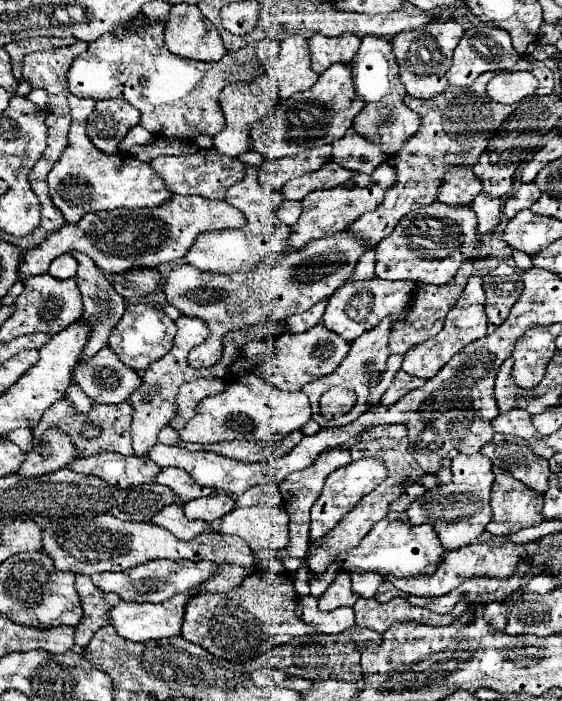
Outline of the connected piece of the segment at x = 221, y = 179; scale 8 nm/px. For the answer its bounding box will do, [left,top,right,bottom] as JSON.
[151,148,245,200]

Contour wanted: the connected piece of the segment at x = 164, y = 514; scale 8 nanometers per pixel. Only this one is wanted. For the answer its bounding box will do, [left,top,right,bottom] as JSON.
[151,504,211,540]

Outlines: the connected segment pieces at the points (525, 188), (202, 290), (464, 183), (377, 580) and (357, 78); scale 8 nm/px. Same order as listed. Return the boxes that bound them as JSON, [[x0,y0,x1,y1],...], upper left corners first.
[[503,182,539,218],[163,234,369,368],[437,166,481,206],[349,572,383,598],[351,38,421,158]]

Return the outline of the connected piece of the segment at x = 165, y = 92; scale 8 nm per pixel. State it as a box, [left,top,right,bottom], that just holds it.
[67,22,279,140]

